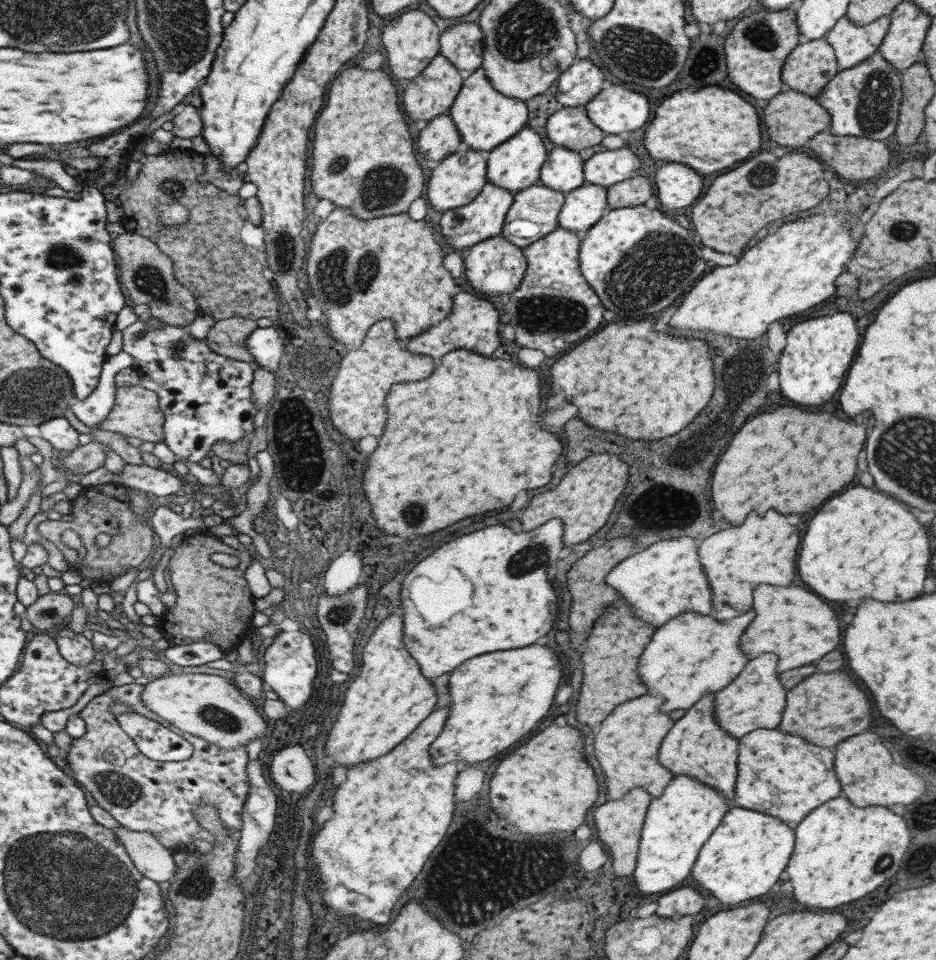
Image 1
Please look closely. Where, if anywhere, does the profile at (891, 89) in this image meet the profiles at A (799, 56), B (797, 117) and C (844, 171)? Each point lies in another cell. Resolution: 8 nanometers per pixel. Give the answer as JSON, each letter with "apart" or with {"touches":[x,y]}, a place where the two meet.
{"A":{"touches":[825,82]},"B":{"touches":[825,110]},"C":{"touches":[852,135]}}

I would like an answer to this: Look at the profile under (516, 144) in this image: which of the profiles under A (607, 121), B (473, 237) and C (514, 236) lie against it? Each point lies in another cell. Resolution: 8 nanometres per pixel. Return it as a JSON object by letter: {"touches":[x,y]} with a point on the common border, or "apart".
{"A":"apart","B":{"touches":[499,187]},"C":{"touches":[525,187]}}

